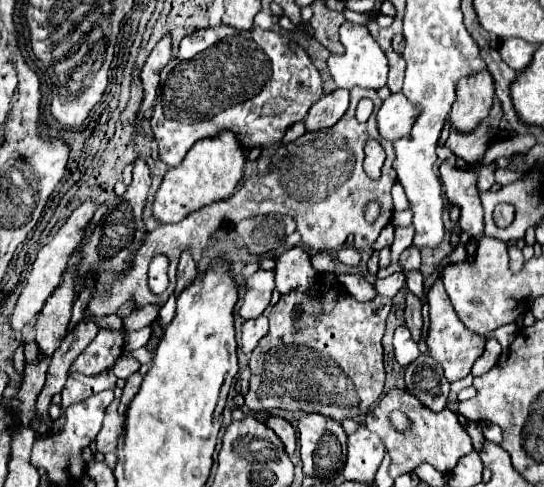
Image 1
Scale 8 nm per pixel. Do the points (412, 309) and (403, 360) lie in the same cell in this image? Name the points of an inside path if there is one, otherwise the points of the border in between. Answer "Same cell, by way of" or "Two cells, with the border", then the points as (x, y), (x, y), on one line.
Two cells, with the border (404, 324), (409, 328), (412, 338), (416, 342), (418, 342)

